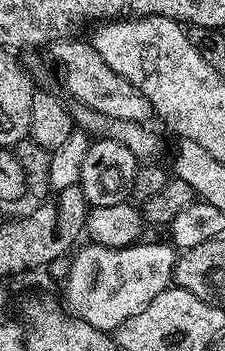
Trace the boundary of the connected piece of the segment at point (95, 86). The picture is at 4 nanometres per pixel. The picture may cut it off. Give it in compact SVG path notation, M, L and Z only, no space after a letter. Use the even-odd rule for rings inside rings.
M61 39L51 42L52 57L60 64L60 73L64 76L64 85L74 100L85 109L93 109L103 117L115 121L139 121L148 123L153 120L152 104L122 75L110 71L106 67L106 59L98 55L98 51L87 40ZM151 119L151 120L150 120Z

